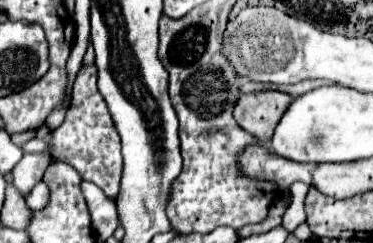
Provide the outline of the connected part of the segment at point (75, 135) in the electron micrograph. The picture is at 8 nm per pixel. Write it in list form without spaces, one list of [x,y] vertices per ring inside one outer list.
[[[83,64],[73,82],[73,100],[65,122],[51,134],[51,156],[73,166],[83,180],[97,184],[109,198],[117,198],[121,186],[121,140],[107,110],[103,96],[97,90],[97,66]]]

